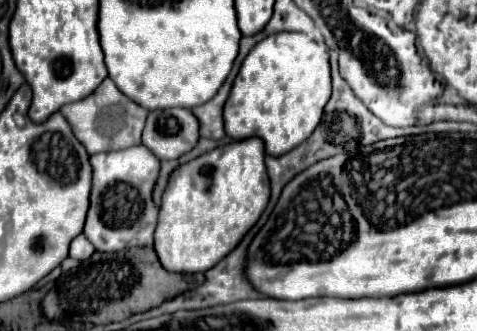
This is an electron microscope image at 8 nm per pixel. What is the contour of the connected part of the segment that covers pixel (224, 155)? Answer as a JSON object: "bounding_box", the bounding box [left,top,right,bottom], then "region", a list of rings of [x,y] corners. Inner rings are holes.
{"bounding_box":[155,138,271,274],"region":[[[249,138],[227,146],[219,146],[179,166],[171,174],[171,180],[163,194],[161,214],[159,214],[157,234],[155,234],[155,252],[163,268],[181,274],[207,272],[209,268],[213,268],[257,224],[259,216],[263,214],[269,202],[269,196],[271,196],[271,188],[269,188],[269,176],[265,168],[265,144],[261,138]]]}

